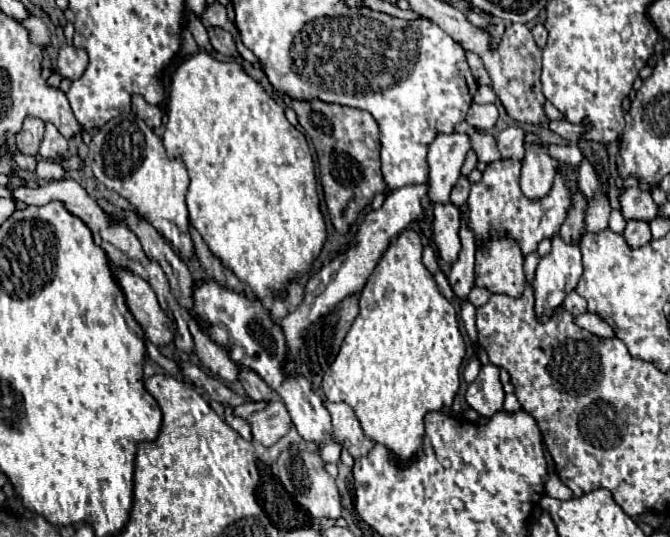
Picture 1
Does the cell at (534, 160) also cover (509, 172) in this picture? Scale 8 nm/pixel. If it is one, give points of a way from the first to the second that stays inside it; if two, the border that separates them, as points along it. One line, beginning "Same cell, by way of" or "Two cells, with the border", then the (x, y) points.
Two cells, with the border (522, 161), (520, 187), (523, 194), (529, 200), (535, 201), (545, 198), (551, 191), (555, 176), (558, 173)

